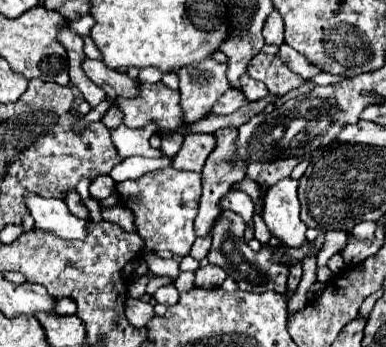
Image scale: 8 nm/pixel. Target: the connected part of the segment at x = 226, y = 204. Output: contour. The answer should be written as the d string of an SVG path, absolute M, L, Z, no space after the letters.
M230 191L222 199L222 209L230 209L230 211L238 213L247 225L253 226L254 203L252 203L250 195L246 195L244 191Z

